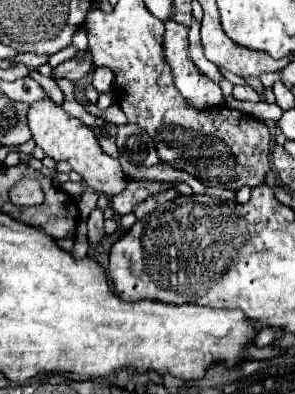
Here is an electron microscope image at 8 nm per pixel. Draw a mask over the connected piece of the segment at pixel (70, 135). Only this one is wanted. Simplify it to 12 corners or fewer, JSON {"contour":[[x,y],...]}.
{"contour":[[54,101],[28,111],[36,145],[108,197],[130,177]]}

